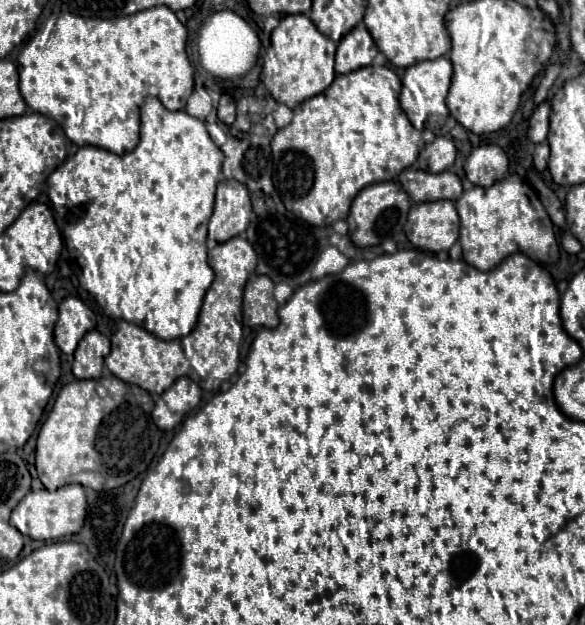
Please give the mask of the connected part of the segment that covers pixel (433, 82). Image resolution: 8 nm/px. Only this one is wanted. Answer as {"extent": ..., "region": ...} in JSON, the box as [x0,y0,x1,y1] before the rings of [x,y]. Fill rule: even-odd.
{"extent":[407,57,453,129],"region":[[[439,57],[433,61],[421,61],[415,63],[407,69],[407,75],[411,79],[415,79],[423,91],[423,95],[427,97],[427,111],[425,117],[417,123],[419,129],[441,129],[445,119],[449,117],[449,109],[445,105],[445,97],[451,85],[451,77],[453,77],[453,67],[451,61],[447,57]]]}

